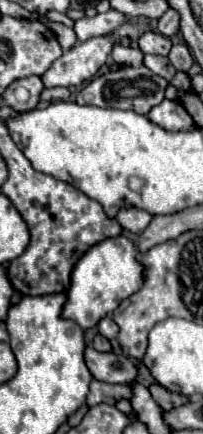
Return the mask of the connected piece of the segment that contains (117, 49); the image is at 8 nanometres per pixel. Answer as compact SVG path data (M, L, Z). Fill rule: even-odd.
M119 43L113 45L111 59L113 59L117 65L131 65L131 67L143 65L143 53L141 53L139 49L123 47L123 45L119 45Z

